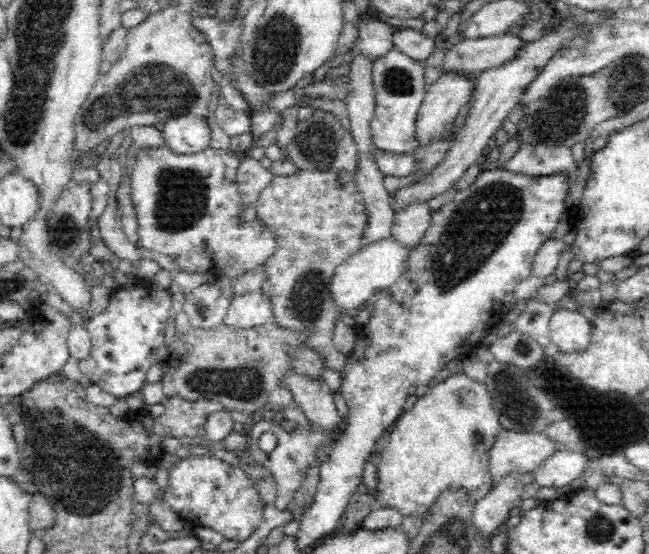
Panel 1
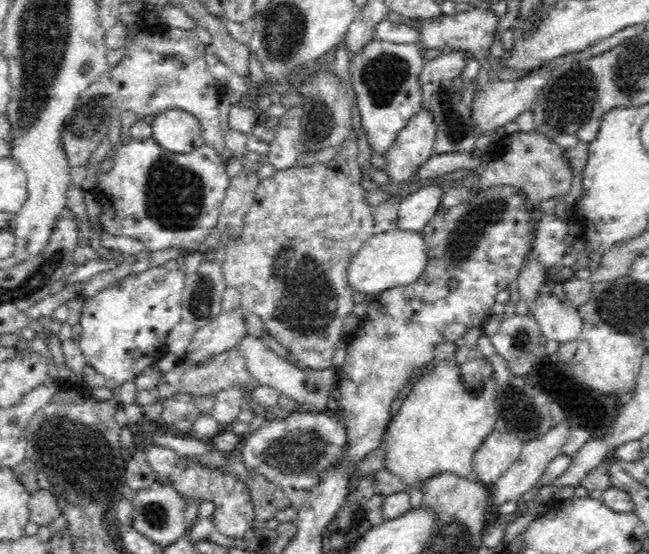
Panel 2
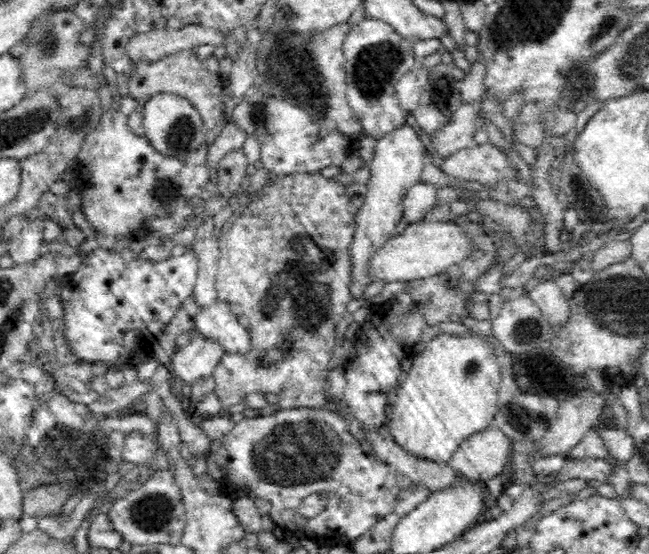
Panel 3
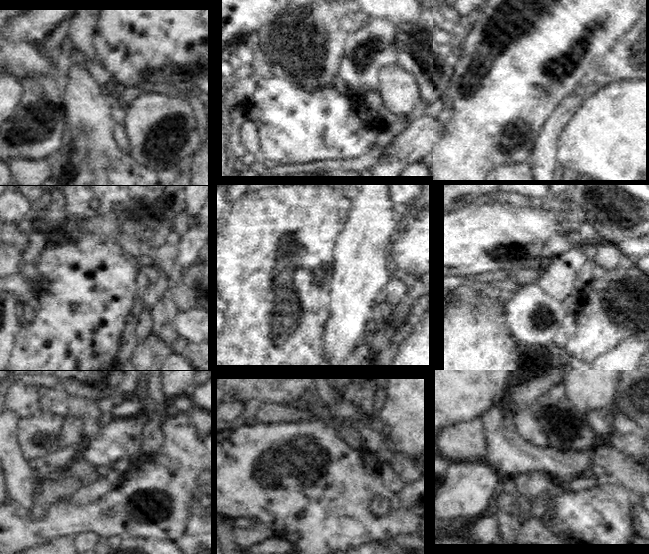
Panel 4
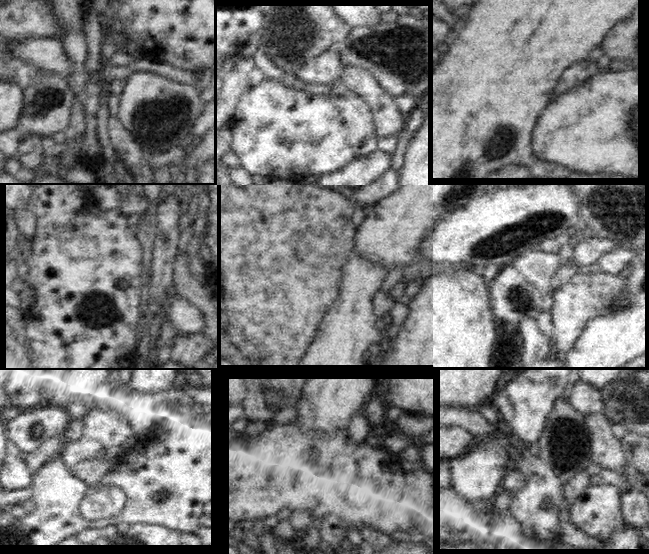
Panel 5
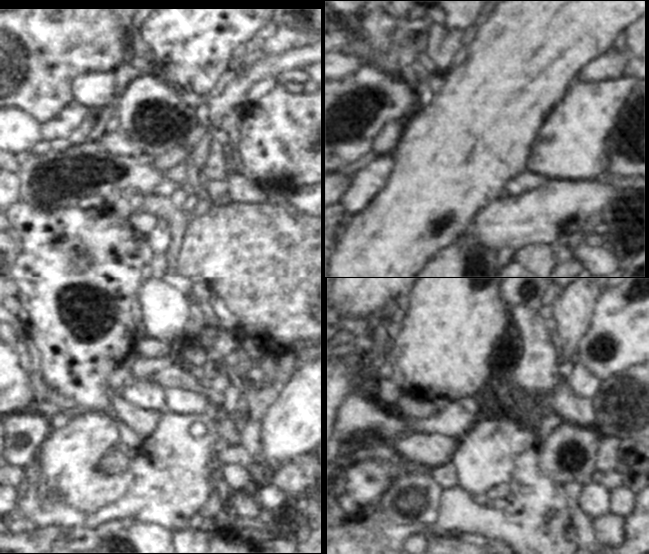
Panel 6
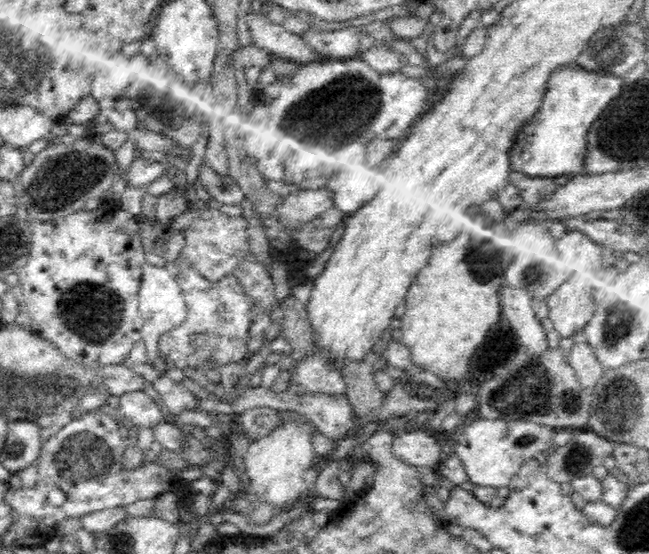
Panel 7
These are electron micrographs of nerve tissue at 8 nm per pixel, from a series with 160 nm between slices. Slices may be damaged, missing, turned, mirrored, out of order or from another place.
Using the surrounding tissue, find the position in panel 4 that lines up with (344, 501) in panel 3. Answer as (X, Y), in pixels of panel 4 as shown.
(335, 510)

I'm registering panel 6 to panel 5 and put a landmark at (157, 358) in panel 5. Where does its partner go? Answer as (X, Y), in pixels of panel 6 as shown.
(152, 360)

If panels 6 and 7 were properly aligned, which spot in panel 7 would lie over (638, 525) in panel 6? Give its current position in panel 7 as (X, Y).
(640, 527)

